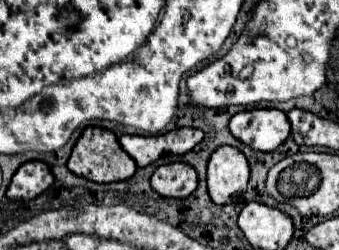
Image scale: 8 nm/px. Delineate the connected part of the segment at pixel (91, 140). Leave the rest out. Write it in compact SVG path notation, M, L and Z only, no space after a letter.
M88 126L82 136L78 138L72 154L70 154L70 160L68 160L68 168L76 174L76 176L82 176L82 178L88 178L88 180L94 180L94 182L120 182L120 180L128 180L130 176L134 176L136 172L136 162L120 148L118 144L118 138L110 132L110 130L104 130L104 128L98 128L98 126Z

